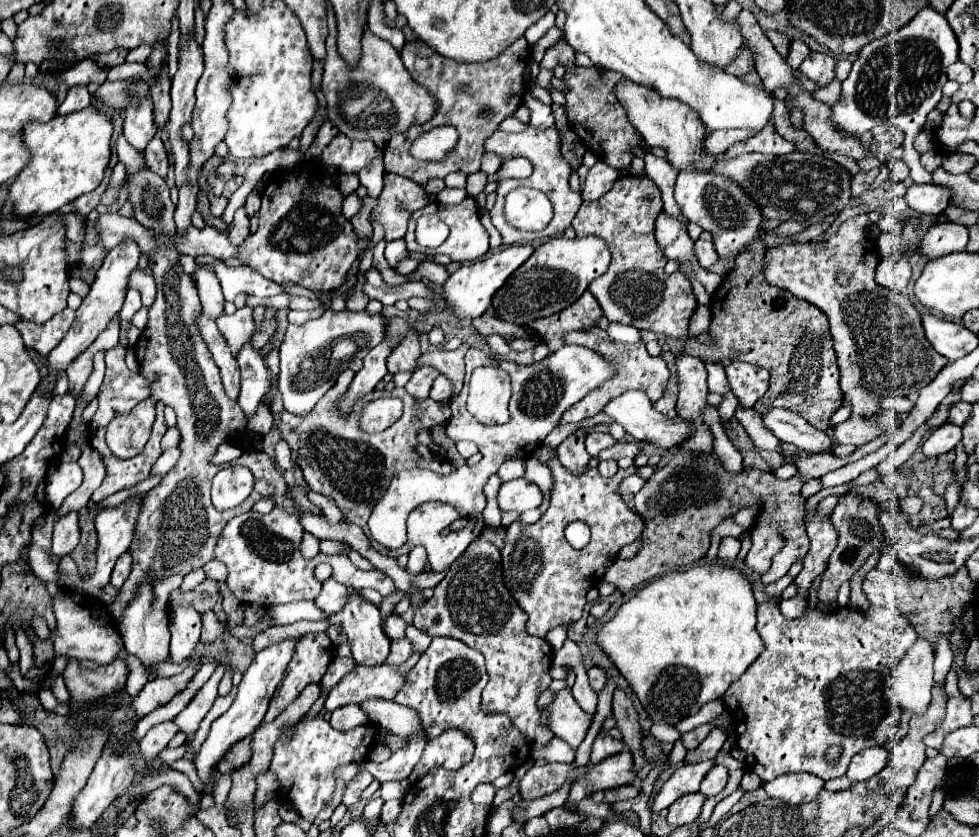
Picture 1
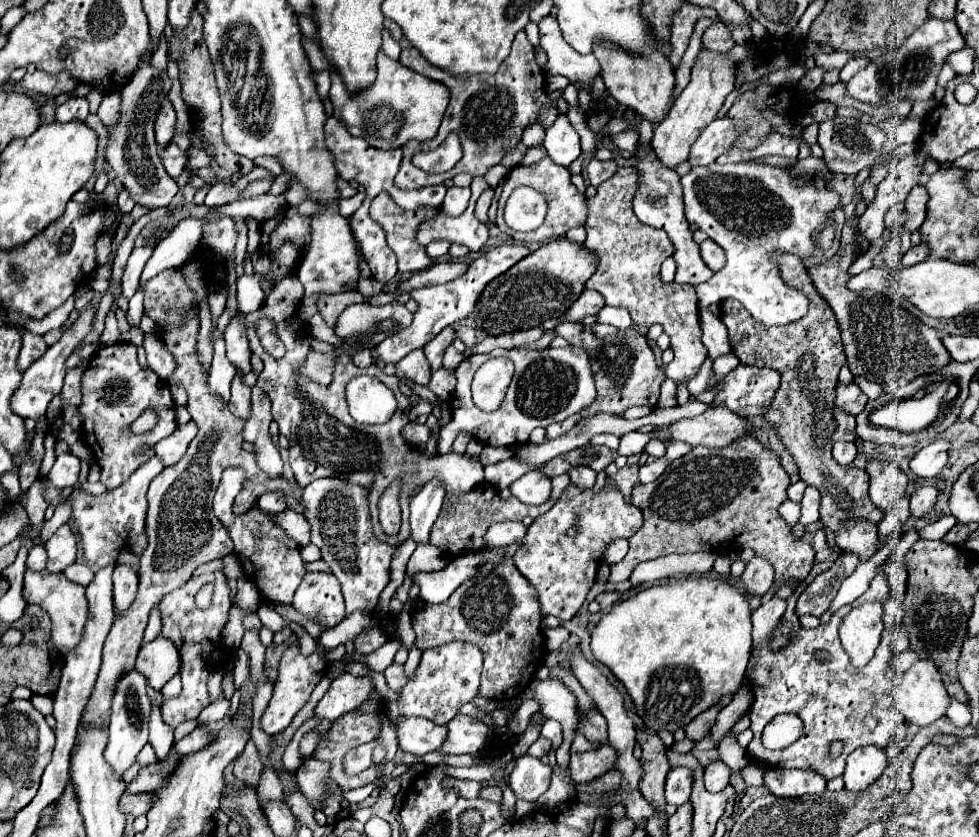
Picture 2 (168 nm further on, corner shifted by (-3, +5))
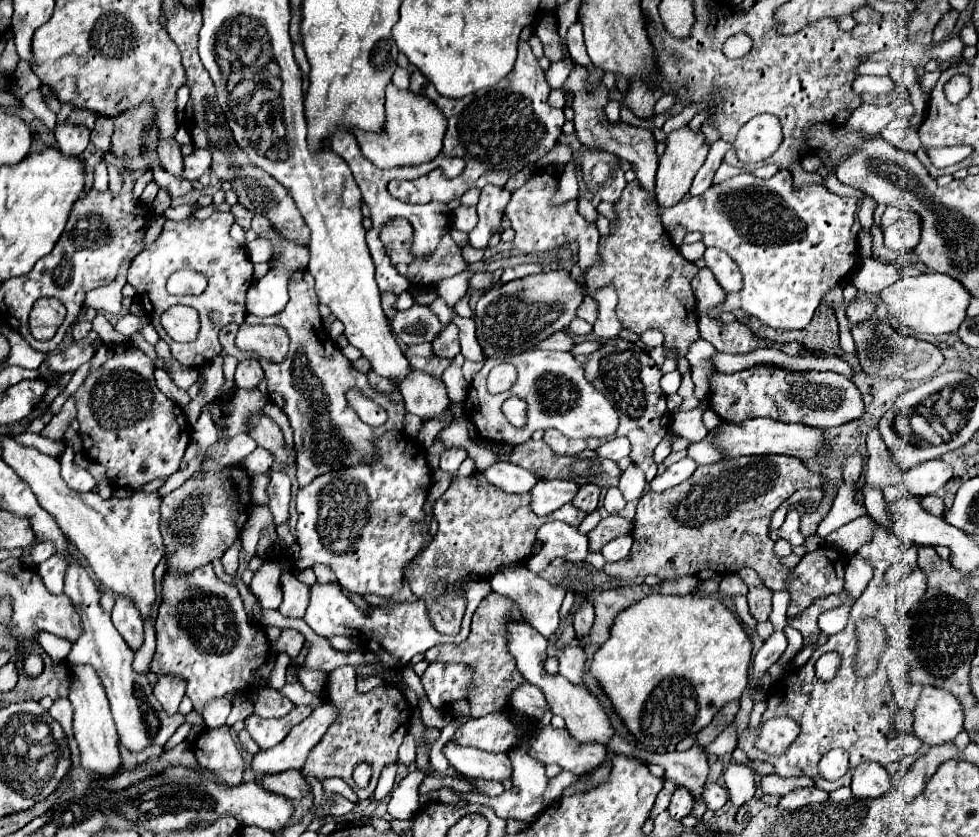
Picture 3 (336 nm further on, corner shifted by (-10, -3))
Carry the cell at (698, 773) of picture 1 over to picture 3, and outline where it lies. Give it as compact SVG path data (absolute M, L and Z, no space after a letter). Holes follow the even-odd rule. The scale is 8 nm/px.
M679 787L679 789L673 793L673 797L671 797L669 813L671 813L671 817L673 817L675 821L681 821L683 817L687 817L687 815L691 813L693 805L695 805L695 801L693 801L691 793L689 793L685 787Z

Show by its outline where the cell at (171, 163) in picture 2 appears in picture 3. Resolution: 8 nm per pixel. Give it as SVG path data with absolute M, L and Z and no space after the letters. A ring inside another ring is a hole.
M193 147L191 155L185 157L183 177L189 179L189 181L195 181L195 179L199 179L203 173L209 173L209 167L211 167L211 153L207 153L207 149Z

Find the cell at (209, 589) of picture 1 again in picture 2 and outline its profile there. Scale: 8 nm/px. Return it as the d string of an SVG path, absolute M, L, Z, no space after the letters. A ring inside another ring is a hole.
M214 571L208 575L192 577L186 585L174 589L160 601L160 613L162 613L162 635L172 639L172 643L178 647L182 657L182 693L172 699L164 699L162 703L162 719L166 725L176 729L180 723L188 719L196 719L200 711L210 705L208 691L206 691L206 677L212 667L218 667L224 659L232 659L232 651L226 651L222 641L222 627L228 621L228 609L232 607L230 601L230 587L224 573ZM206 583L214 583L214 599L210 609L198 609L194 603L194 595L198 589Z

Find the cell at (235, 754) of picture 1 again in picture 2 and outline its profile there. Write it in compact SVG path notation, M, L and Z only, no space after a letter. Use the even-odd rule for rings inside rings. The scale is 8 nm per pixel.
M250 739L248 745L246 745L246 749L244 749L244 751L236 757L236 761L234 761L234 777L236 777L238 781L242 781L244 785L256 787L262 769L264 769L264 767L262 767L262 763L260 763L256 745L254 745L254 741Z

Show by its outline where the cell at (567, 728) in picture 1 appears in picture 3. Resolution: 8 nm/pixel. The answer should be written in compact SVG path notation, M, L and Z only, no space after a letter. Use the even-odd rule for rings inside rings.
M523 683L517 689L513 689L509 693L509 705L533 719L541 719L543 713L549 709L547 699L543 697L541 689L531 683Z

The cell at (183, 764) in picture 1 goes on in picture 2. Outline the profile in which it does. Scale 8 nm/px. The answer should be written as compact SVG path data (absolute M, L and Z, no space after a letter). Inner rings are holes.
M152 705L152 713L148 721L149 727L149 743L154 747L156 755L160 759L168 757L170 749L172 749L172 741L174 741L174 735L172 735L172 729L162 721L162 715L160 715L160 707Z

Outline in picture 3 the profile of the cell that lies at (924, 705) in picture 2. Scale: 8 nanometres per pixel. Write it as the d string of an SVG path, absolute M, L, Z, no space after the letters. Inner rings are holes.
M923 689L915 707L915 735L927 745L953 743L963 731L963 709L943 689Z

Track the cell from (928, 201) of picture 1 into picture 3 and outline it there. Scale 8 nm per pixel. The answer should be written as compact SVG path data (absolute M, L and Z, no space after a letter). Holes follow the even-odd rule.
M907 211L897 223L883 229L883 233L885 233L885 247L887 249L901 251L901 253L913 251L919 243L919 237L921 237L917 213Z

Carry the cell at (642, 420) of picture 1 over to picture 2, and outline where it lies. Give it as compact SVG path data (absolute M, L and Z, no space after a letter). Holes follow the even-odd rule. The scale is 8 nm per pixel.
M712 407L702 415L680 419L666 427L654 427L654 431L668 431L670 441L682 441L690 447L706 445L706 447L724 447L738 437L748 433L746 419L738 417L730 409Z

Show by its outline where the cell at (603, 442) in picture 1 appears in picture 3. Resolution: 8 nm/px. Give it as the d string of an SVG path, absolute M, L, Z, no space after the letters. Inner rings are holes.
M613 437L607 443L597 447L597 455L599 457L607 457L611 461L619 461L621 457L629 455L629 441L627 437Z

